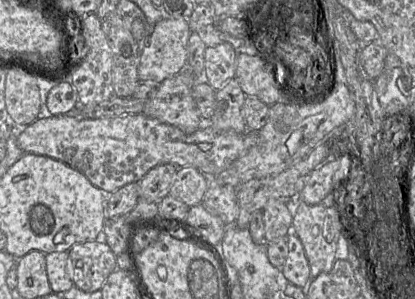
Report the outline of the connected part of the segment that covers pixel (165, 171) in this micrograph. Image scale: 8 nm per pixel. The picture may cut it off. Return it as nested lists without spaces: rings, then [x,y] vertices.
[[[160,164],[150,169],[138,182],[139,199],[158,203],[169,195],[177,169],[172,164]]]

